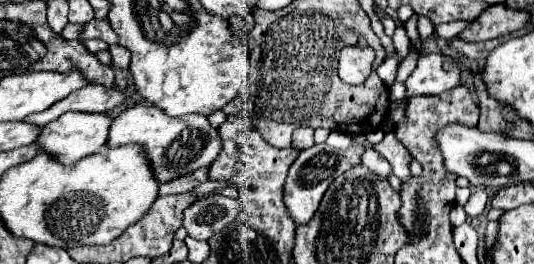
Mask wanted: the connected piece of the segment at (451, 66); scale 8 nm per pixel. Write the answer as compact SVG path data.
M428 53L418 59L418 65L405 81L407 98L422 95L438 95L460 85L460 67L452 57L442 53Z

